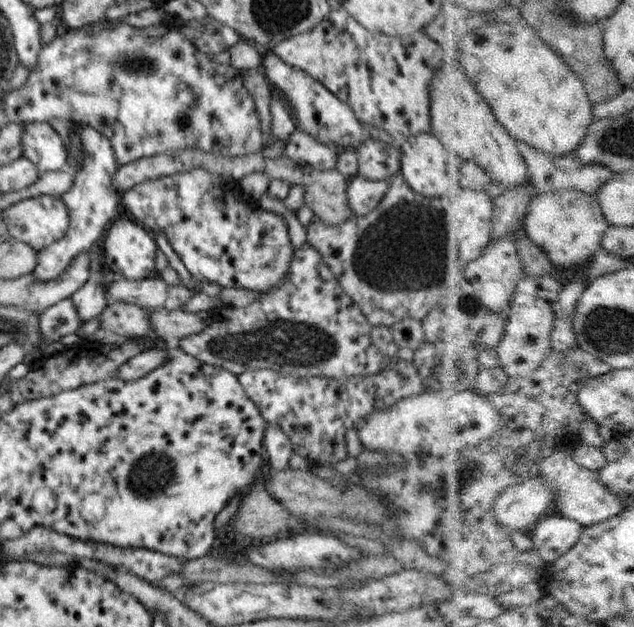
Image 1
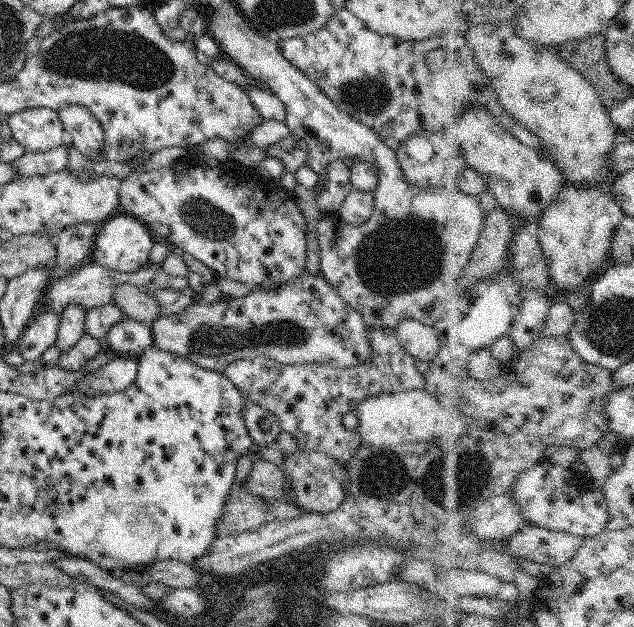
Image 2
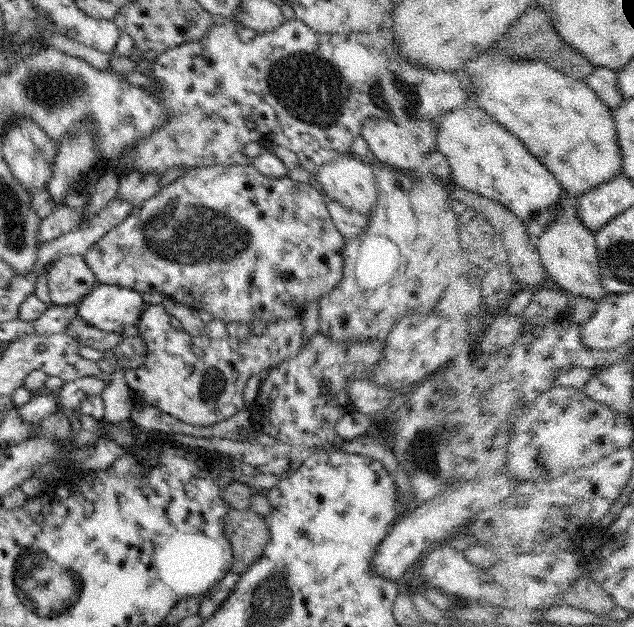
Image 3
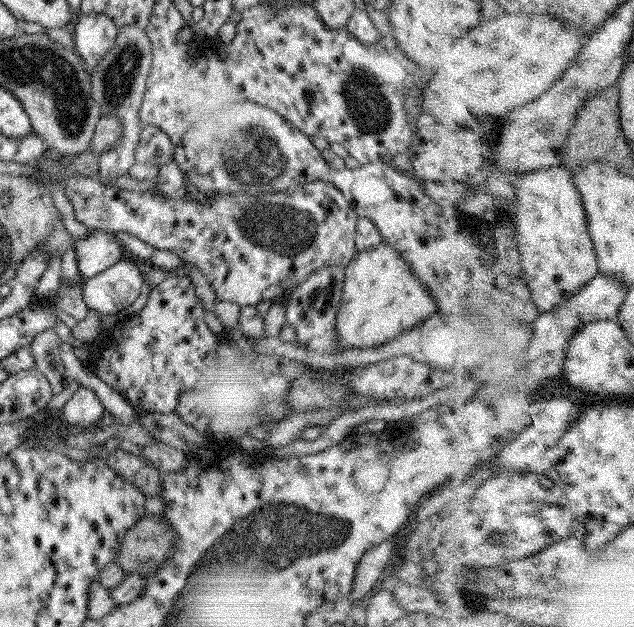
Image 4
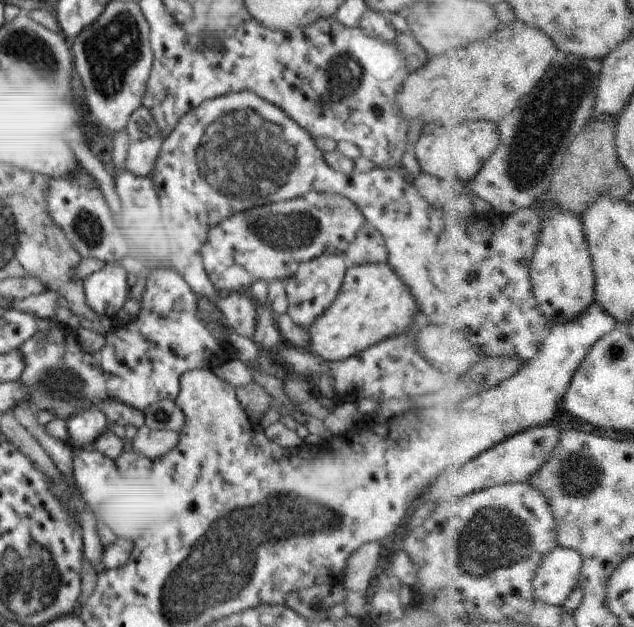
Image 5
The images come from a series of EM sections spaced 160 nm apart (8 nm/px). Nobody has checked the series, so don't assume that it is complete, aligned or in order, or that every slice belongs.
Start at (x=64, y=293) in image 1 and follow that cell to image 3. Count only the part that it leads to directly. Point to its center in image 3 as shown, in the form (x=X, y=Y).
(x=71, y=282)

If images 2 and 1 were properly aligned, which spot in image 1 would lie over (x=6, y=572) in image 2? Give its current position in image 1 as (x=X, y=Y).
(x=13, y=571)

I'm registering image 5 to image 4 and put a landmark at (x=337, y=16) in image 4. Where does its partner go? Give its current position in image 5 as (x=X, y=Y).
(x=339, y=11)

